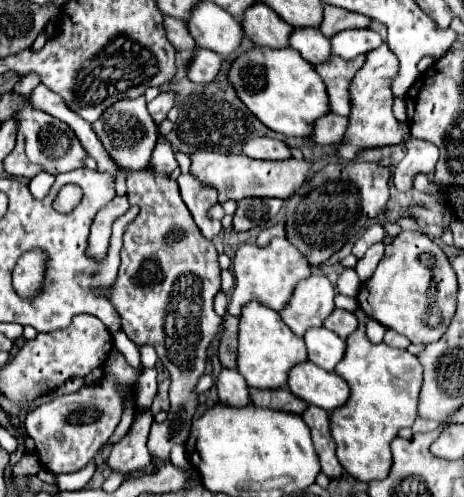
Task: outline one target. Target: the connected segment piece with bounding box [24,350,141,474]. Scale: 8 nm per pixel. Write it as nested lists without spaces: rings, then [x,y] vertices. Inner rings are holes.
[[[117,350],[106,361],[105,369],[108,376],[104,376],[102,382],[82,386],[74,394],[56,396],[54,400],[40,404],[36,410],[28,412],[24,420],[26,432],[36,442],[40,462],[54,474],[82,470],[116,430],[124,412],[124,400],[134,402],[134,392],[141,372],[131,367]],[[116,384],[122,386],[122,392],[116,390]]]

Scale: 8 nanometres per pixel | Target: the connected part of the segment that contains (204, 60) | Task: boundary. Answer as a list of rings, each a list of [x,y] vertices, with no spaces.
[[[194,48],[192,52],[196,52],[196,60],[192,60],[192,68],[186,68],[188,78],[196,84],[214,82],[222,68],[224,58],[212,50],[202,50],[202,48]]]

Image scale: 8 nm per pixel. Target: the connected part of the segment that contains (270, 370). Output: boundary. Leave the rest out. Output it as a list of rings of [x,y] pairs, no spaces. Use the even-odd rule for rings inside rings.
[[[246,304],[240,316],[240,332],[238,332],[238,372],[246,378],[252,388],[260,390],[278,390],[288,382],[288,372],[296,364],[308,360],[304,338],[292,334],[292,330],[284,324],[278,312],[262,304]]]

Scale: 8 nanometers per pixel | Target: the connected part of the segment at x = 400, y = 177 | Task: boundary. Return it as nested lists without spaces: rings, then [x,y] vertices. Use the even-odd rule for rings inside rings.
[[[409,136],[404,141],[404,145],[407,154],[400,164],[396,164],[396,170],[394,170],[394,186],[402,192],[412,188],[412,180],[416,174],[420,172],[432,174],[432,168],[438,160],[438,148],[434,144]]]

